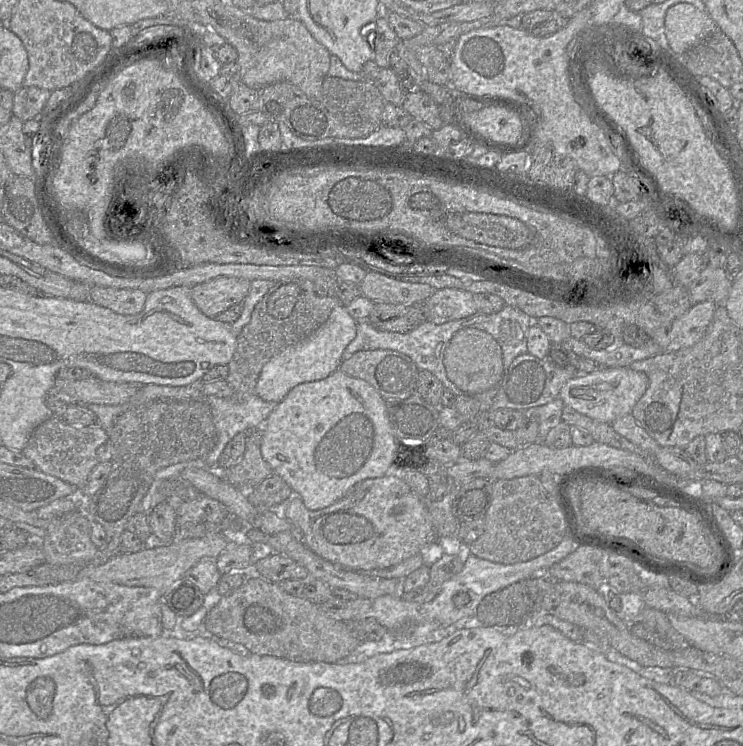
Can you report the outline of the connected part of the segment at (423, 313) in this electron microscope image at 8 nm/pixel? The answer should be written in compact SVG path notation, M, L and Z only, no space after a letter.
M428 299L412 305L373 303L369 322L377 330L407 333L428 321Z

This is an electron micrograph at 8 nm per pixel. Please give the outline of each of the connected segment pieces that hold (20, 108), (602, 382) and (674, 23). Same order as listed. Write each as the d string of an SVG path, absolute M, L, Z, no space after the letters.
M36 86L21 87L13 96L13 116L25 122L38 118L51 95L51 91Z
M611 367L590 373L578 373L560 390L564 404L577 412L601 422L612 423L619 417L630 414L637 401L648 387L648 376L630 367Z
M689 3L671 6L665 14L664 24L673 54L683 54L717 30L716 23L706 11L700 11Z

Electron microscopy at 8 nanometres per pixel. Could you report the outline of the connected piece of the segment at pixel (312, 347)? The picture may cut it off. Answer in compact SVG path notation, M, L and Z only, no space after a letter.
M343 305L335 307L327 321L305 339L271 358L259 375L256 394L264 401L279 403L298 384L322 380L339 369L342 354L357 333L357 321Z

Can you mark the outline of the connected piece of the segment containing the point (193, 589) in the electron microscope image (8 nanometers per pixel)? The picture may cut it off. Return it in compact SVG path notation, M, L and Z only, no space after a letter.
M181 579L161 595L162 602L178 617L189 617L202 607L205 595L192 582Z

